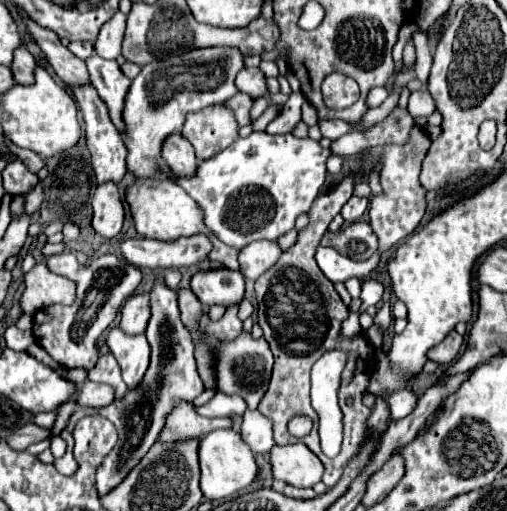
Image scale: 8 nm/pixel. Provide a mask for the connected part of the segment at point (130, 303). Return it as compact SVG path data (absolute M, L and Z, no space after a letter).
M136 293L120 309L120 329L136 335L144 333L150 319L150 297L148 293Z

